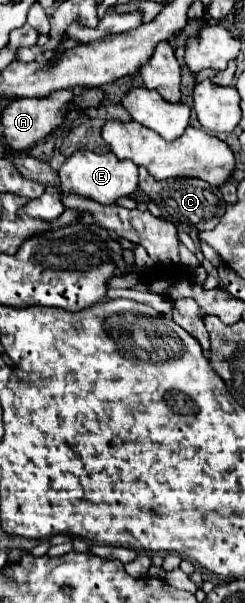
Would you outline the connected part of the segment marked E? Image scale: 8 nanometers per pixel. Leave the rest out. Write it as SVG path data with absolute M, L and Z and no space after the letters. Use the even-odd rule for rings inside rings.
M79 150L71 158L65 160L65 164L59 170L61 178L61 190L91 196L91 200L99 204L113 204L117 198L133 196L139 190L139 168L131 160L119 160L115 154L95 154Z

